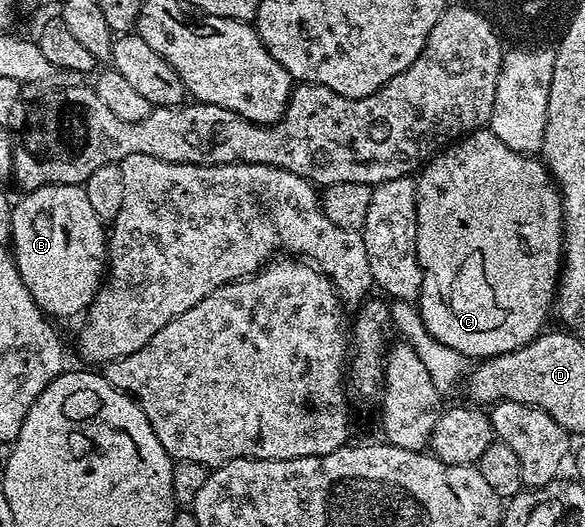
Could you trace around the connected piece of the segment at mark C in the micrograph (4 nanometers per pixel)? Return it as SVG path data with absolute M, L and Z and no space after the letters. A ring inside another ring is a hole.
M483 129L474 131L465 139L451 143L449 147L439 151L421 168L416 182L416 253L422 270L422 287L418 290L416 306L430 336L440 341L440 345L456 349L456 353L467 360L481 361L520 349L543 334L547 326L546 314L549 316L554 306L558 277L562 269L562 196L558 194L558 185L551 179L541 158L516 153L508 149L508 145L500 141L500 137L496 137L489 129Z

